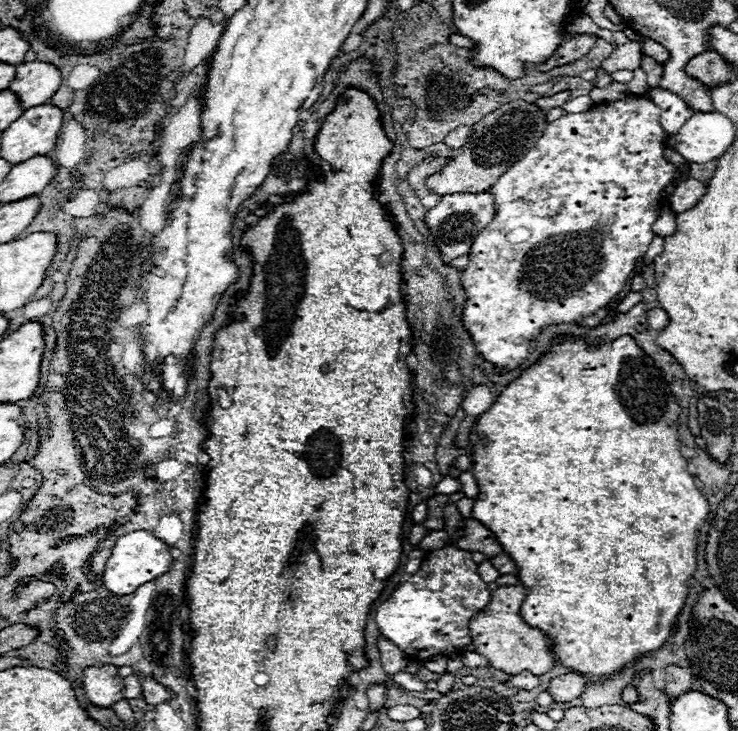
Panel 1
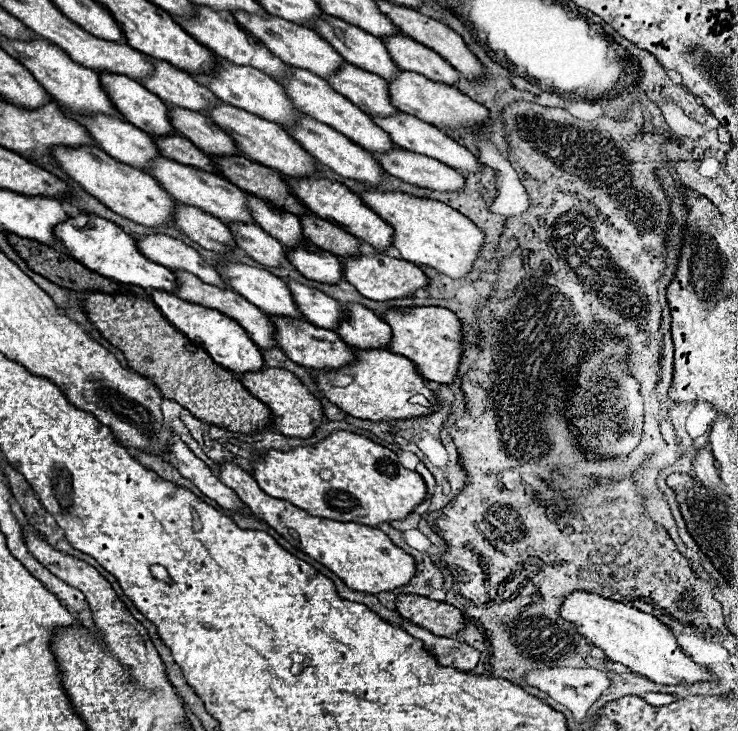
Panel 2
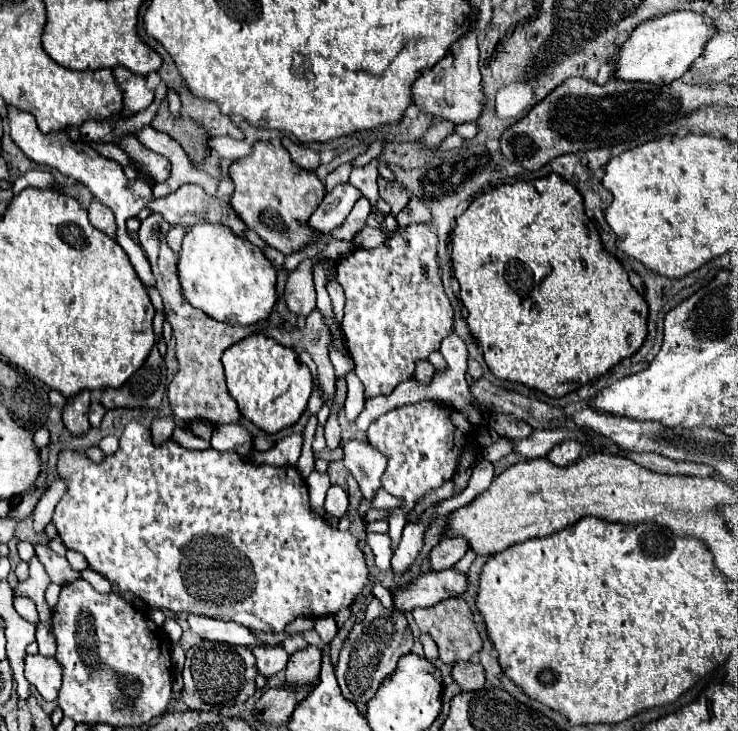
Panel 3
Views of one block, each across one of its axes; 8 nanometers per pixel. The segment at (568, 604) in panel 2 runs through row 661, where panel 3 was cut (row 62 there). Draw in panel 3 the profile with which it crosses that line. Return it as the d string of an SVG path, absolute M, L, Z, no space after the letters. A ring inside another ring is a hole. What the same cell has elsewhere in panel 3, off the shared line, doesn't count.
M680 10L670 12L660 18L652 18L642 22L628 40L618 46L618 52L612 60L614 78L624 82L652 82L652 84L668 84L682 78L690 64L702 54L704 44L714 34L712 24L706 22L702 14Z

